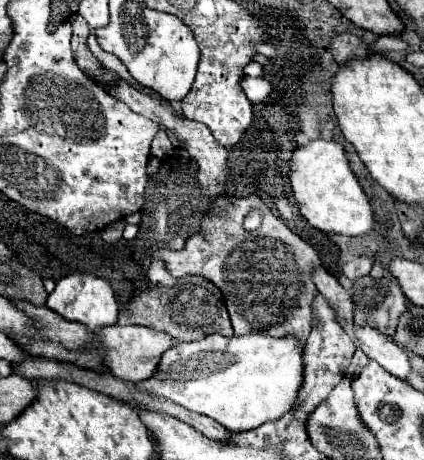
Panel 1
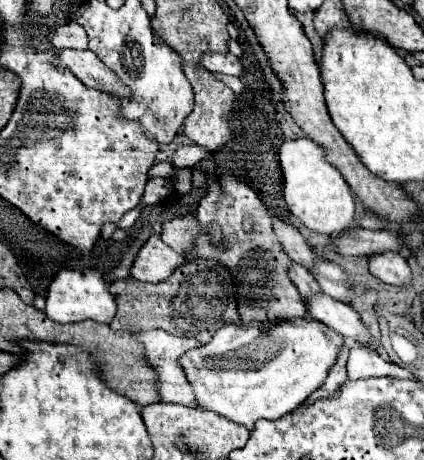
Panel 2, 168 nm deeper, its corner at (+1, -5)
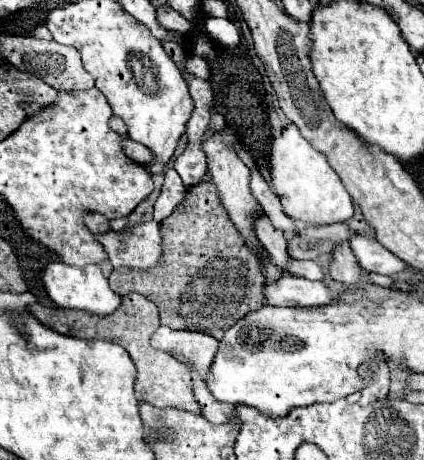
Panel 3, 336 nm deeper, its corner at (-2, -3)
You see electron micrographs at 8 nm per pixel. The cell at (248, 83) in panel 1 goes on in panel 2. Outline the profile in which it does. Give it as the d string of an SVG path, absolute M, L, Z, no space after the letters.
M213 74L217 80L221 80L221 82L225 82L235 94L241 94L243 92L243 84L241 84L241 80L239 78L235 78L235 76L227 76L227 74Z

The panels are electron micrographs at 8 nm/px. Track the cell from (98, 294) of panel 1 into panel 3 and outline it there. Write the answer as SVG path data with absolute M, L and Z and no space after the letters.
M50 262L44 268L42 282L44 282L44 288L46 288L50 300L58 308L84 310L84 312L92 312L96 316L108 316L122 302L122 298L110 290L108 280L104 278L104 274L102 274L98 264L90 264L90 266L84 266L84 268L78 268L78 266L68 266L64 262Z

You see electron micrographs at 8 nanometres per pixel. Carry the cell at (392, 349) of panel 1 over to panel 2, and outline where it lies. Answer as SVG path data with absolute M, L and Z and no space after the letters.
M323 292L317 296L311 296L305 300L307 316L313 320L319 320L323 324L329 324L335 332L343 334L345 338L351 338L355 342L365 344L369 340L367 328L359 320L353 308L349 308L345 302L339 302Z

